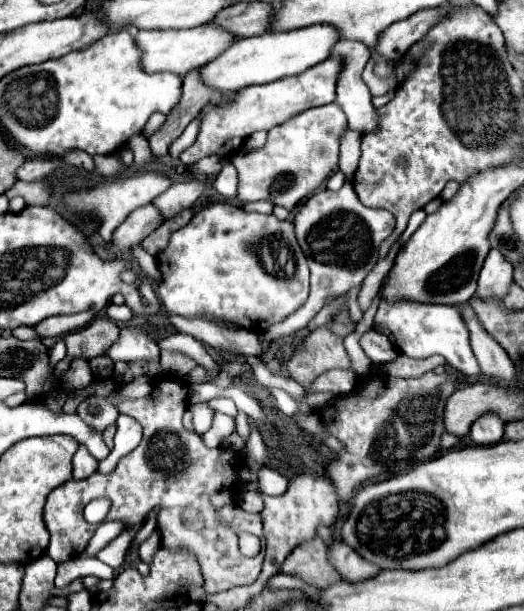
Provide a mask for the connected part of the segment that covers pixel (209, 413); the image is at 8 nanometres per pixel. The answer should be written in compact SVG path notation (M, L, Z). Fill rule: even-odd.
M194 403L190 409L192 409L192 423L194 423L196 433L200 433L200 435L206 433L212 425L214 411L206 403Z

